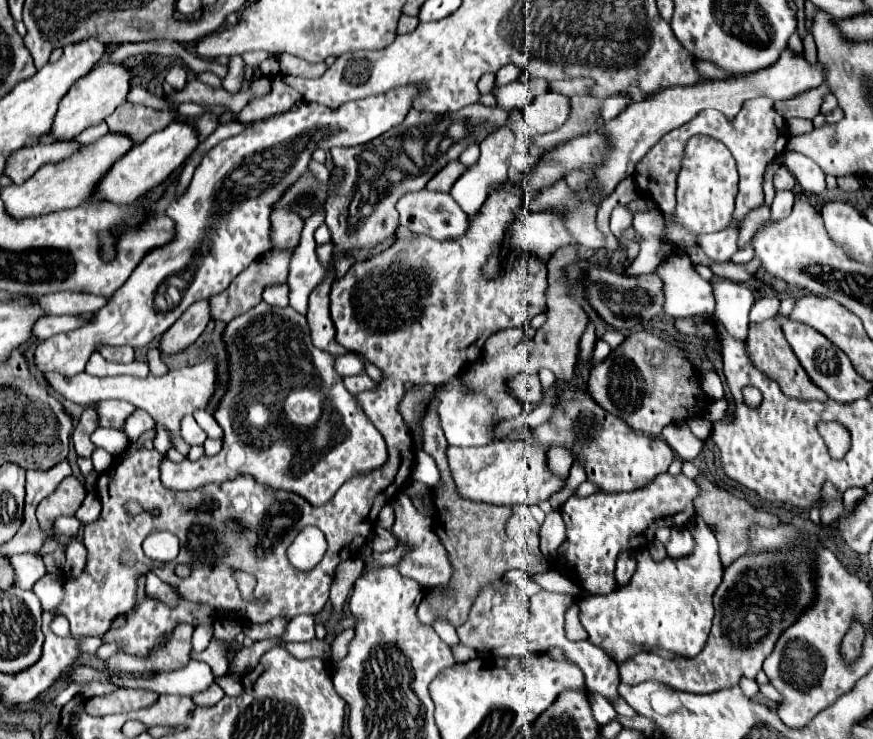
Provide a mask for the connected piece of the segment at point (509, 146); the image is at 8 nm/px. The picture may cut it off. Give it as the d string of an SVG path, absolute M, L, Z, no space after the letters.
M499 128L499 130L493 130L489 134L489 138L485 138L481 142L481 158L477 160L477 164L473 164L465 176L461 176L457 180L457 184L451 188L451 196L457 198L457 204L469 214L479 214L483 202L487 200L487 188L491 182L501 182L507 178L507 158L513 154L513 144L515 144L515 136L509 128Z

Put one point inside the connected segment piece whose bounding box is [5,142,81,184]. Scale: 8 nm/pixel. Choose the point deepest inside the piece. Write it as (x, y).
(22, 164)

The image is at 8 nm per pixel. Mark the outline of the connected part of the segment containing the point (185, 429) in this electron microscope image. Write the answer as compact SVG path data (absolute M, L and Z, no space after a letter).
M185 416L181 422L181 436L185 438L185 442L189 442L191 446L201 446L207 438L205 430L193 420L193 416Z

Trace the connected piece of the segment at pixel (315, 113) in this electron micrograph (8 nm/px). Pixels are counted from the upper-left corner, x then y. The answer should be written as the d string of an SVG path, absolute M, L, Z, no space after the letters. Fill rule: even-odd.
M403 86L383 96L347 102L337 110L317 102L303 102L285 114L247 124L241 134L219 142L203 156L185 194L167 208L169 218L177 224L175 238L143 258L129 280L109 298L109 304L95 312L91 324L43 340L35 350L37 368L41 372L75 376L85 370L89 356L99 344L143 348L161 338L193 302L223 292L241 270L271 246L271 206L281 198L285 186L291 186L307 172L311 154L317 148L359 146L381 136L403 122L415 94L413 86ZM189 266L193 266L193 280L183 292L179 306L165 312L157 310L155 292L161 282L173 274L183 274Z

